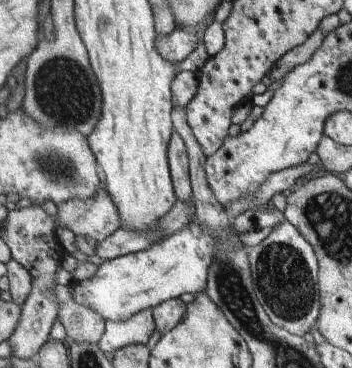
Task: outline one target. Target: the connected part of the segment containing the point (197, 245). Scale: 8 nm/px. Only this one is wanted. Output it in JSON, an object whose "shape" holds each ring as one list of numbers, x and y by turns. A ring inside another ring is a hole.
{"shape":[[195,220,147,249,104,260,90,278,75,281,68,289,68,296,75,303,97,312,104,321,125,322,140,311,154,308,171,298,205,290,216,243]]}

